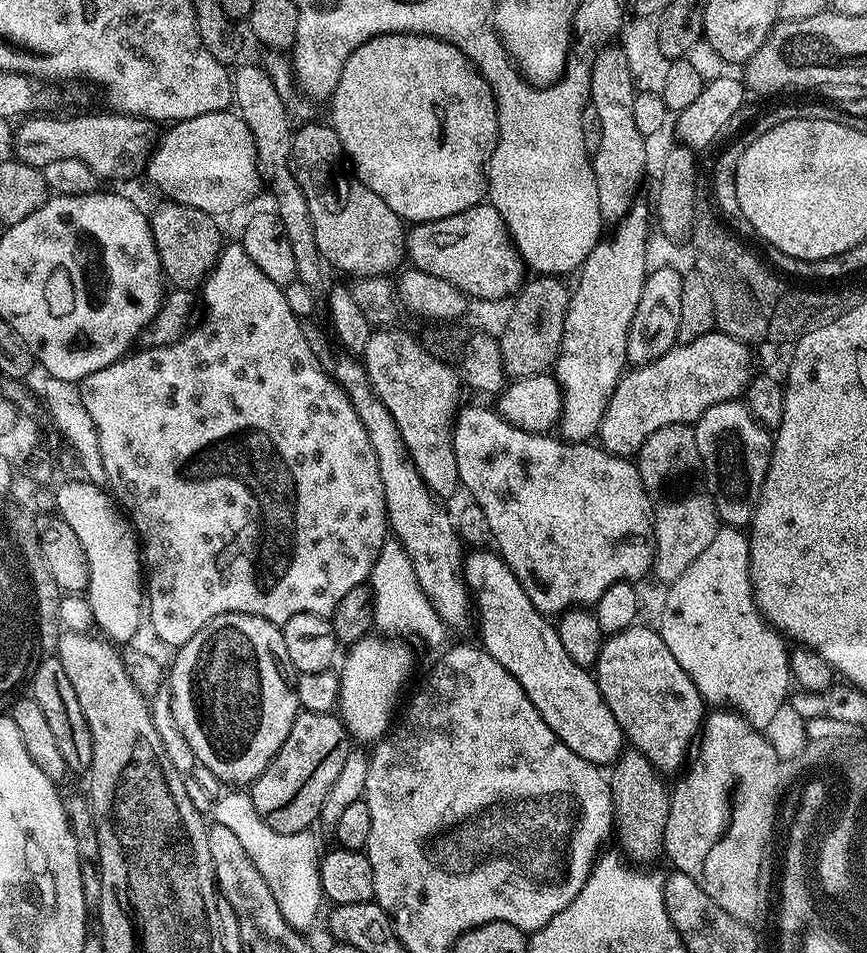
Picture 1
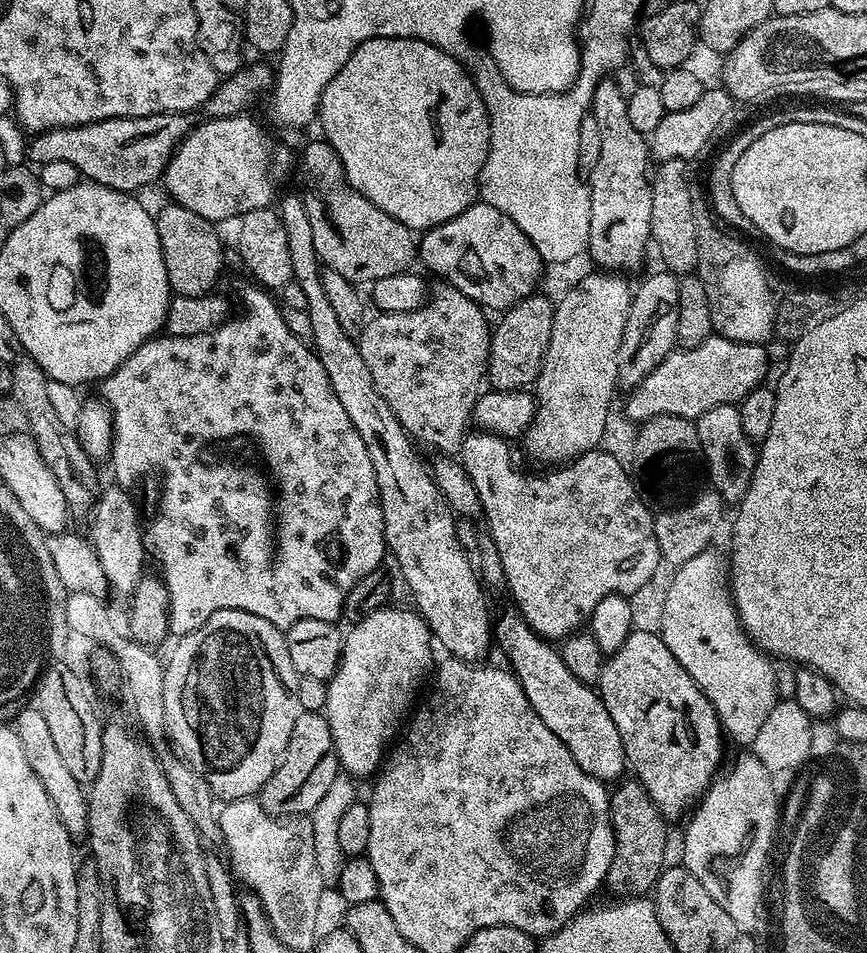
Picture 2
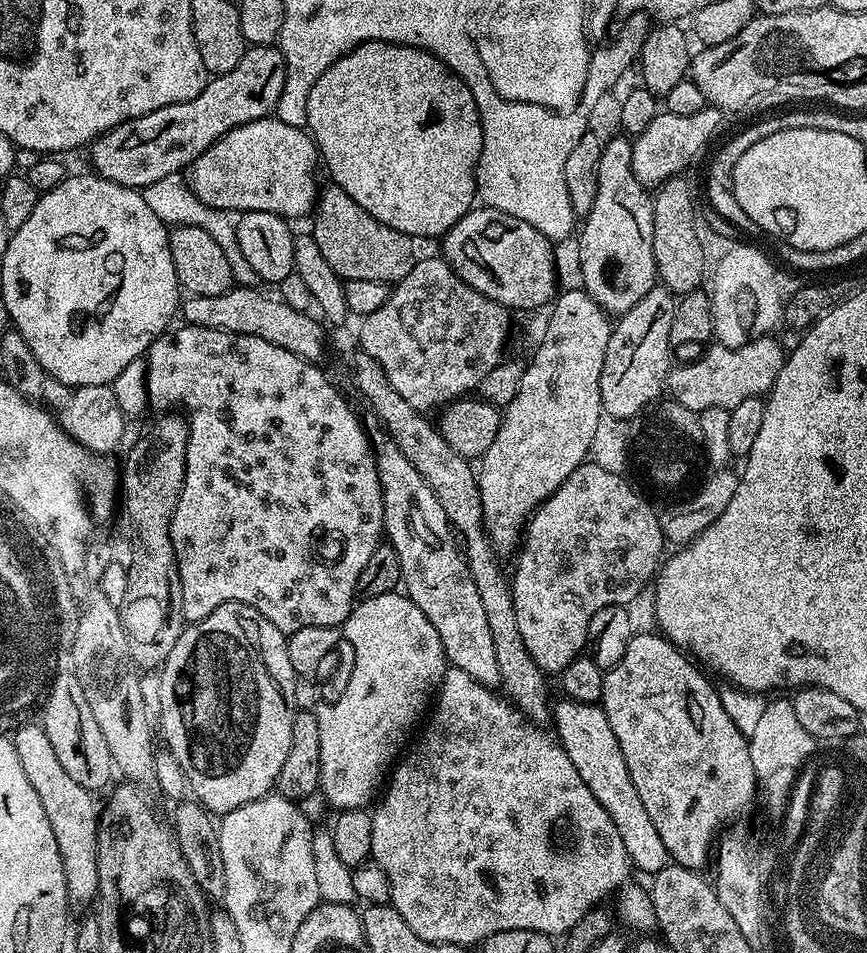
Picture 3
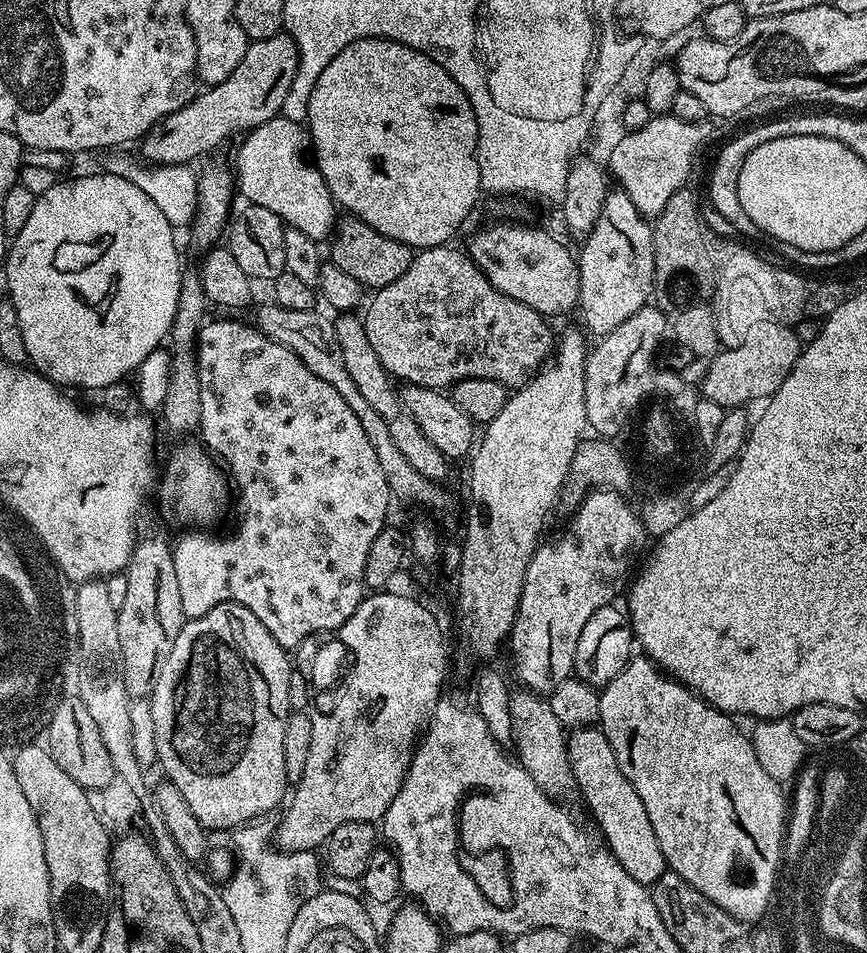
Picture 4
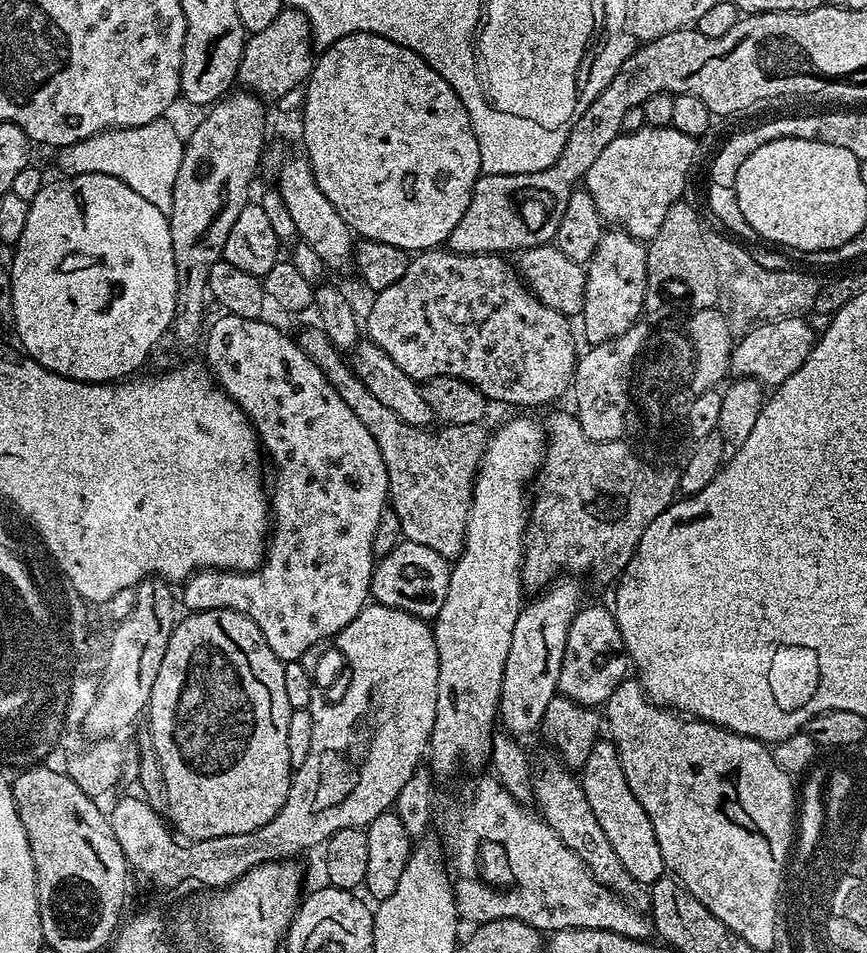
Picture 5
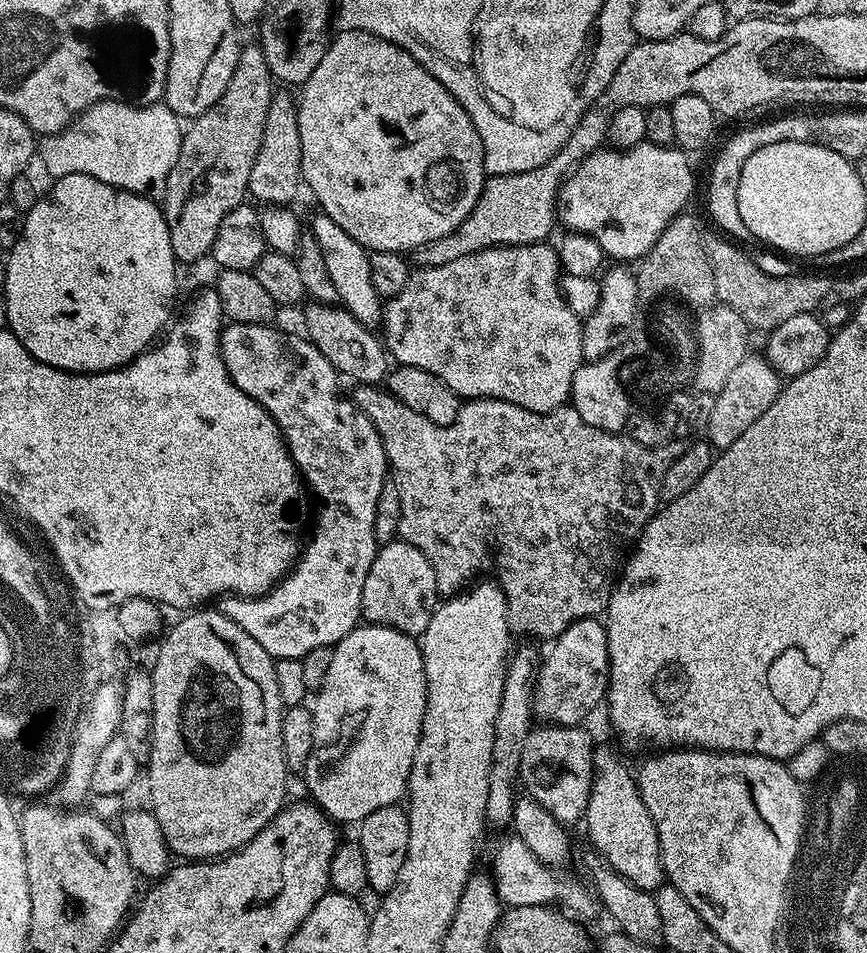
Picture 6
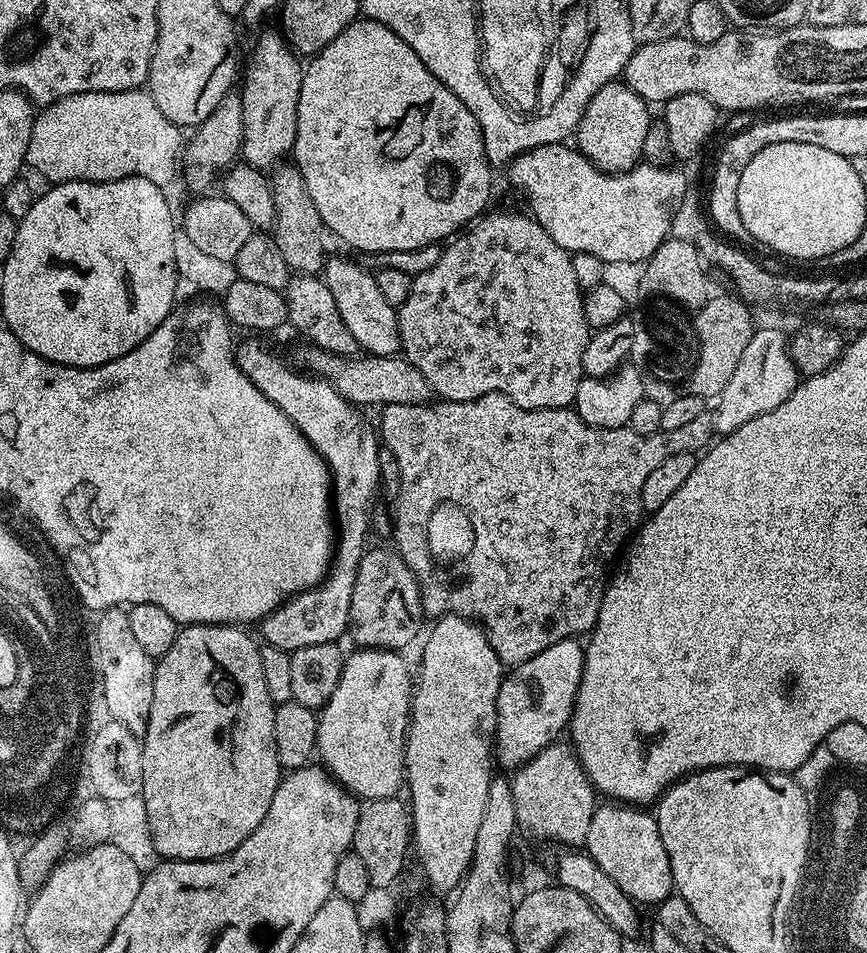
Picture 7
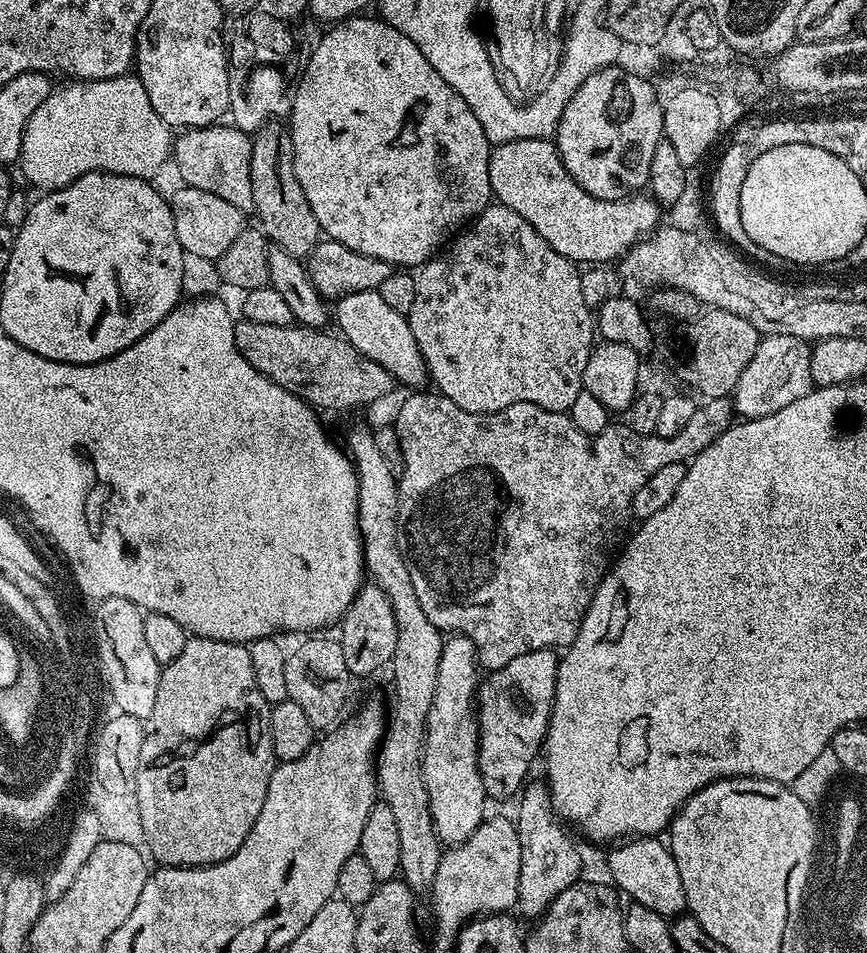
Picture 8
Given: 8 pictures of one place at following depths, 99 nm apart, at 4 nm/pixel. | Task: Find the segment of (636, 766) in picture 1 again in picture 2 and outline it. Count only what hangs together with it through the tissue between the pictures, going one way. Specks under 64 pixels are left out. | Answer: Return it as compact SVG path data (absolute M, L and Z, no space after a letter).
M624 778L611 789L610 807L612 809L612 829L616 832L616 845L614 846L614 862L610 862L606 888L616 892L620 898L644 898L655 889L660 873L666 867L664 855L668 852L668 828L666 817L654 806L650 794L635 778Z

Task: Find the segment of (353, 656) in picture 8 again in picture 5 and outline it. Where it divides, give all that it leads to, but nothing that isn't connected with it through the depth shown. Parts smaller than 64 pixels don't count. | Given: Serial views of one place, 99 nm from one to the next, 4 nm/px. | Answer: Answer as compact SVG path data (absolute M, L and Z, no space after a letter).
M403 540L373 565L371 597L387 607L406 610L420 619L435 619L449 589L451 563L430 546Z

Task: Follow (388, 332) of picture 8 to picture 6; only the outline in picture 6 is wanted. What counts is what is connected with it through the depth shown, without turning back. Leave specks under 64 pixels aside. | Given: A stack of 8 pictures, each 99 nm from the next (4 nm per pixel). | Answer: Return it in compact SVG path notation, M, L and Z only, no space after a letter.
M316 214L312 220L310 235L316 239L318 246L322 250L322 258L326 261L326 274L334 282L338 290L338 301L344 311L349 312L358 322L369 326L376 326L382 320L382 298L374 290L374 282L370 282L370 262L368 261L369 249L363 248L334 218L323 214Z

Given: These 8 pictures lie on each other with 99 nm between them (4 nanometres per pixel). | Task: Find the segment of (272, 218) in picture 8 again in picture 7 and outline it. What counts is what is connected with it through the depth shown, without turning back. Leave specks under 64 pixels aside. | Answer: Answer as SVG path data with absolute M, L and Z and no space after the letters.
M281 163L271 173L270 185L276 211L274 235L282 258L286 258L286 266L293 273L302 276L315 276L323 273L326 263L326 255L324 256L326 229L318 210L314 210L314 202L310 202L306 182L302 182L302 174L296 169L295 163Z

